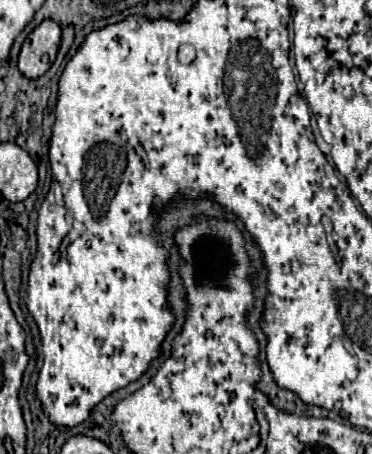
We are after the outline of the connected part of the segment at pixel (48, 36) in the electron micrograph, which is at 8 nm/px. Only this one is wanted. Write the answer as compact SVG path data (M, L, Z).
M44 20L36 26L22 44L18 56L18 68L26 78L40 78L54 62L60 46L60 26L52 20Z

